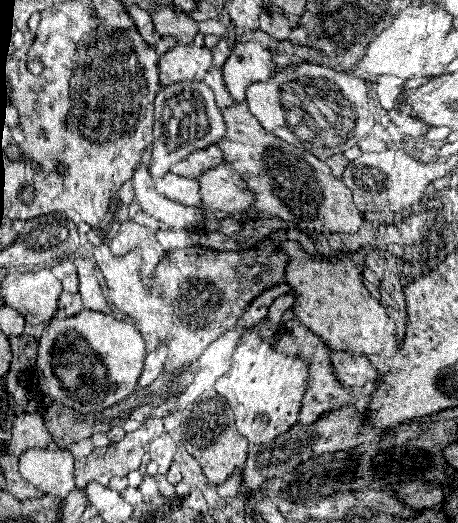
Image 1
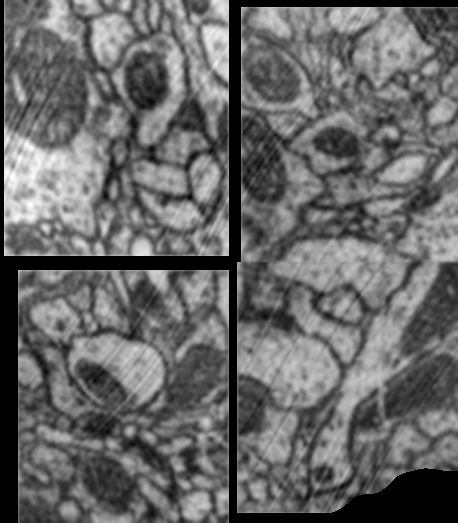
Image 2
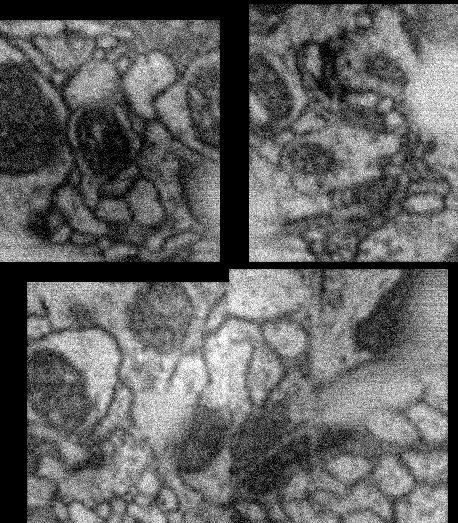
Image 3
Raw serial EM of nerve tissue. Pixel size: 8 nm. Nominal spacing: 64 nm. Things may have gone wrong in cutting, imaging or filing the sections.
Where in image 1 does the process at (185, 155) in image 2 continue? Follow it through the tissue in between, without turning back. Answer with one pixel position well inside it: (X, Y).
(195, 164)

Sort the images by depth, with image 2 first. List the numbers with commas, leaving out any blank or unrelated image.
2, 1, 3

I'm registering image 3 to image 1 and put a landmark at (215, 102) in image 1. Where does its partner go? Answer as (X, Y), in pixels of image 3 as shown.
(127, 118)

